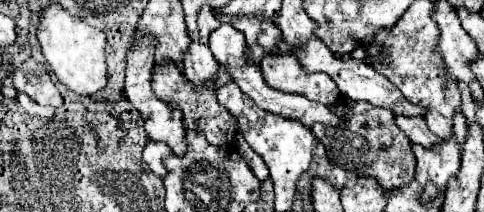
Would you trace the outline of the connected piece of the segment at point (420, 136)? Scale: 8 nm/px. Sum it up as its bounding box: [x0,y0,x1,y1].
[396,115,442,147]

